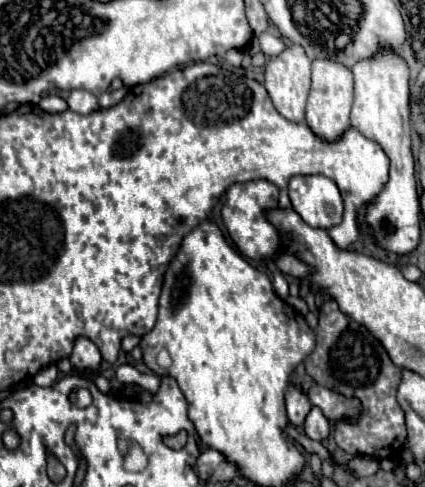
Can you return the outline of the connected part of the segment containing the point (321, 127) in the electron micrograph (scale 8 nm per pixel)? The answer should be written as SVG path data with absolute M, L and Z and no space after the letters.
M333 60L313 62L313 82L307 100L307 126L325 142L335 142L349 128L349 112L353 104L353 74L349 68Z

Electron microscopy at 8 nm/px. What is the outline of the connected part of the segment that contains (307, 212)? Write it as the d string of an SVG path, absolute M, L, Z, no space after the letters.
M293 176L289 182L293 210L313 228L337 226L343 216L339 188L327 176Z

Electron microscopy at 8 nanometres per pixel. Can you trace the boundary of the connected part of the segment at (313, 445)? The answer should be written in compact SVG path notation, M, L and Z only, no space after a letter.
M289 426L287 428L287 432L289 432L289 436L293 438L293 440L297 440L307 452L313 452L313 454L319 454L319 458L321 460L327 460L327 462L331 462L331 454L327 452L327 448L321 444L321 442L315 442L315 440L309 440L307 436L303 436L303 434L299 434L293 426Z

